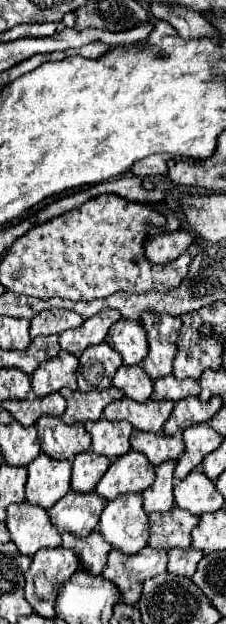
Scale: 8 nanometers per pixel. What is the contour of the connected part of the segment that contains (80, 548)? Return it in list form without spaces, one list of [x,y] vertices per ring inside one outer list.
[[[93,531],[87,537],[75,537],[71,533],[63,533],[63,547],[73,549],[83,569],[91,571],[91,575],[103,573],[107,553],[111,551],[111,543],[107,543],[99,531]]]

